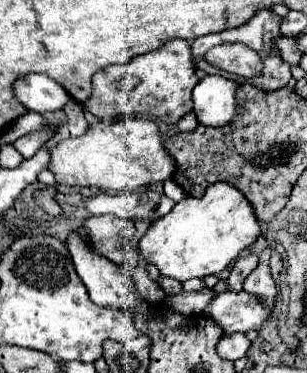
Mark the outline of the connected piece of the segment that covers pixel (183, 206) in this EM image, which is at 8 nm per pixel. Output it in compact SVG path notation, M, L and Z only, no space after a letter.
M215 183L207 187L203 197L185 197L171 213L157 219L141 237L139 255L147 265L155 265L161 275L183 283L193 277L203 279L207 275L219 275L259 235L261 225L249 201L233 185Z

